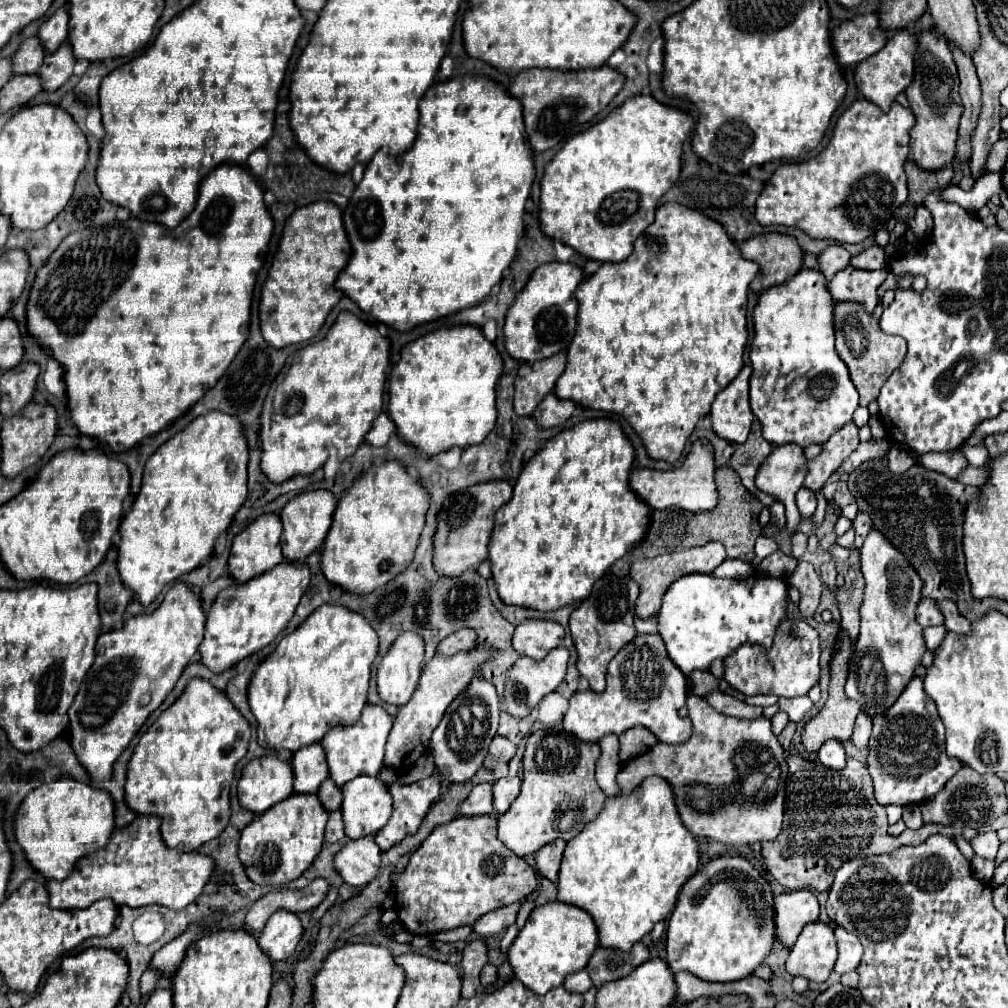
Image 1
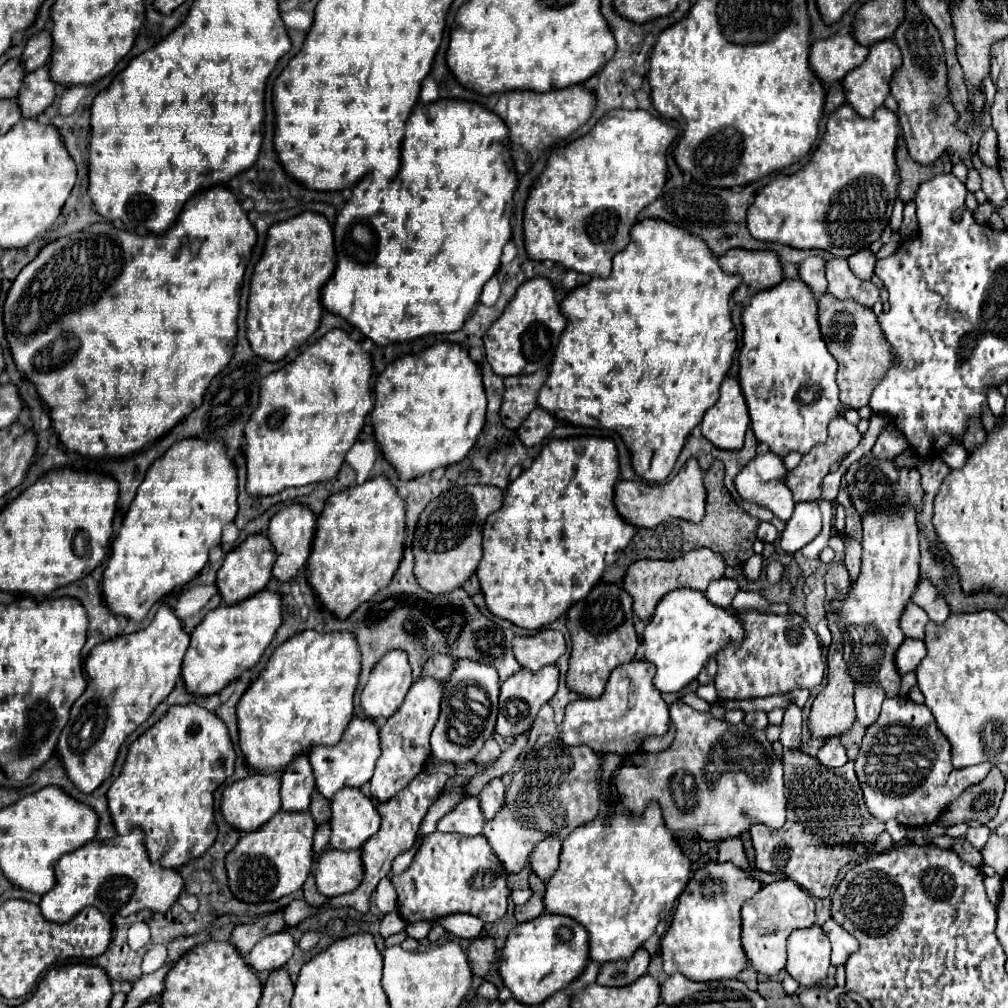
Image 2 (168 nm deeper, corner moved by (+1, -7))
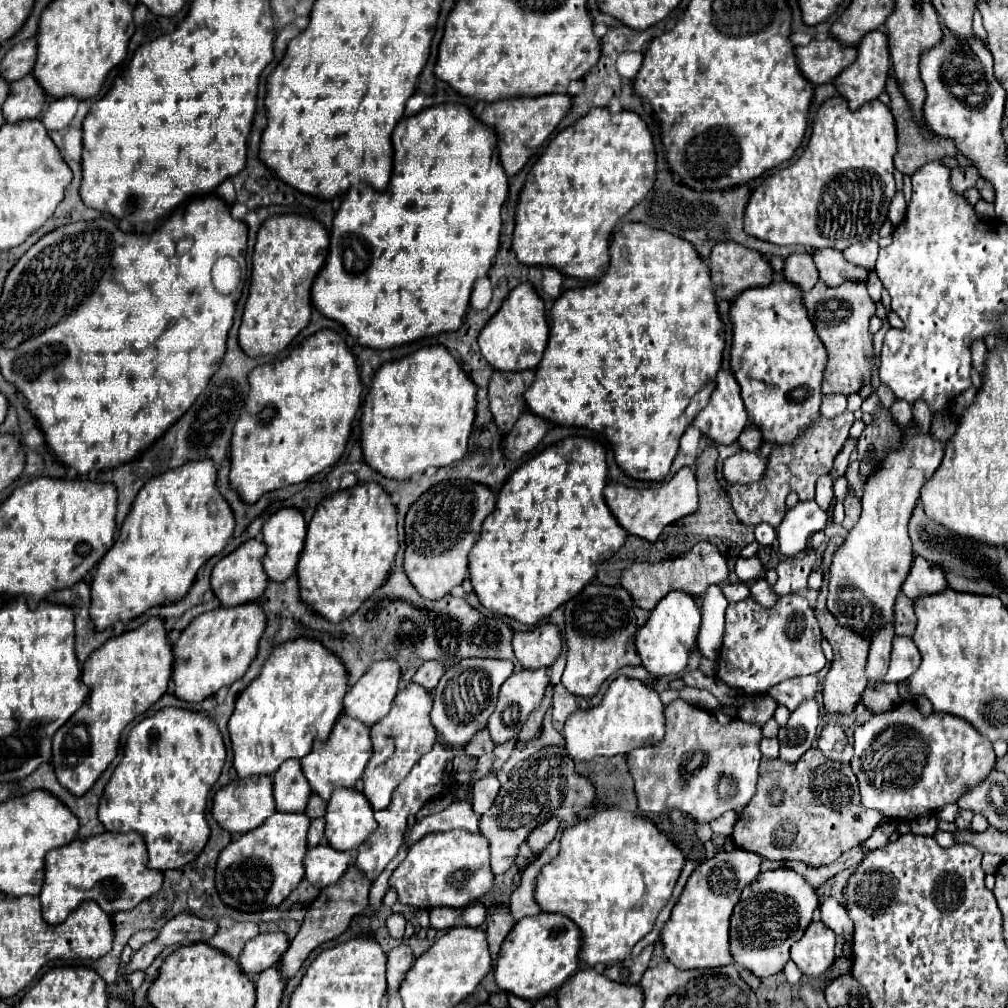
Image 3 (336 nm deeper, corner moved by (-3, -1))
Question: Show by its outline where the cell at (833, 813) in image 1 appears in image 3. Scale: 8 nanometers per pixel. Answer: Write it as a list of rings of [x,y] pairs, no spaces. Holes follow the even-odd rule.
[[[808,749],[796,763],[786,761],[762,761],[762,777],[760,787],[772,787],[772,783],[780,783],[784,787],[784,803],[780,807],[774,807],[768,803],[768,791],[758,791],[756,799],[748,803],[744,813],[738,817],[738,823],[734,827],[734,843],[740,849],[758,853],[760,857],[768,861],[802,861],[810,867],[824,867],[830,865],[840,857],[840,853],[848,851],[850,847],[866,841],[872,831],[878,827],[878,823],[884,819],[880,811],[870,811],[862,807],[860,803],[860,791],[858,791],[858,779],[852,773],[850,765],[836,763],[830,759],[824,759],[820,749]]]

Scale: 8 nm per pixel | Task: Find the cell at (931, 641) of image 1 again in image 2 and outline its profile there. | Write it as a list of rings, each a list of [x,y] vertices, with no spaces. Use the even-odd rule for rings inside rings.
[[[904,639],[900,649],[896,649],[896,669],[900,675],[906,675],[918,667],[924,659],[926,645],[920,639]]]

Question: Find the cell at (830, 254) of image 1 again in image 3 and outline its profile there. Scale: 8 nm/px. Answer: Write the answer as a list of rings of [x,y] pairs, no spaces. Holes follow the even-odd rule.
[[[794,253],[784,261],[784,277],[800,285],[802,291],[810,291],[818,281],[820,275],[814,265],[814,257],[810,253]]]

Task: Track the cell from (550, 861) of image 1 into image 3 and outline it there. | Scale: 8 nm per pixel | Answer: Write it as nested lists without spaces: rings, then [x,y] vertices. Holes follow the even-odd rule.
[[[550,819],[548,823],[542,823],[540,827],[536,827],[536,831],[532,831],[532,835],[528,837],[528,847],[536,853],[536,855],[540,855],[542,851],[544,851],[544,847],[556,837],[556,833],[558,833],[558,829],[560,829],[560,821],[558,819]]]

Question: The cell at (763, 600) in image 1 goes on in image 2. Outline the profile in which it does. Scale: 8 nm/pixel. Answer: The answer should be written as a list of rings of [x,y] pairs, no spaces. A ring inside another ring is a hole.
[[[678,589],[668,593],[660,605],[654,611],[654,617],[650,619],[650,623],[644,629],[642,635],[642,643],[644,643],[644,659],[648,663],[652,663],[656,667],[656,675],[654,675],[654,687],[662,693],[672,693],[672,691],[680,691],[684,689],[692,679],[698,677],[698,673],[702,671],[702,667],[708,663],[710,655],[716,655],[726,643],[730,641],[742,641],[744,637],[744,627],[742,623],[736,619],[736,613],[728,613],[726,609],[714,607],[704,593],[700,591],[692,591],[692,589]]]

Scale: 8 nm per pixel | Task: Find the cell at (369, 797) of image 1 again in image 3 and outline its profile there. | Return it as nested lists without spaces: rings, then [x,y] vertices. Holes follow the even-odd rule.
[[[336,789],[324,819],[326,839],[340,851],[358,849],[378,827],[370,801],[356,789]]]

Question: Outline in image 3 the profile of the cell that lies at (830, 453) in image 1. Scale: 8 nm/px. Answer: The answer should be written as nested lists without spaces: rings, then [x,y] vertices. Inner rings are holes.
[[[844,411],[842,415],[838,415],[834,419],[820,417],[812,425],[812,431],[808,431],[808,435],[800,437],[796,443],[792,443],[788,447],[780,447],[780,445],[774,447],[774,451],[770,453],[768,471],[766,471],[766,475],[760,483],[754,483],[754,485],[748,485],[748,487],[728,485],[726,493],[732,501],[732,507],[738,515],[738,519],[742,523],[748,523],[748,525],[768,523],[772,527],[778,527],[780,515],[784,515],[784,499],[790,491],[796,491],[800,501],[814,499],[816,479],[824,473],[830,473],[834,457],[844,447],[852,423],[854,423],[854,415],[850,411]]]

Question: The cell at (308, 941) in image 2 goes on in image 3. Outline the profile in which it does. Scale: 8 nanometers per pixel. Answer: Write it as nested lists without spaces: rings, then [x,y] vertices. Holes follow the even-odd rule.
[[[348,867],[346,875],[340,879],[340,883],[332,885],[332,887],[326,887],[320,891],[320,895],[310,903],[310,909],[302,921],[302,927],[298,931],[298,935],[292,939],[288,951],[284,953],[282,961],[280,961],[280,975],[284,979],[284,983],[288,983],[296,973],[298,969],[302,967],[302,963],[306,961],[306,957],[322,943],[326,941],[332,941],[336,939],[340,933],[346,931],[350,919],[354,915],[358,915],[362,909],[368,907],[368,891],[370,891],[370,885],[368,881],[362,877],[360,871],[356,871],[354,867]]]

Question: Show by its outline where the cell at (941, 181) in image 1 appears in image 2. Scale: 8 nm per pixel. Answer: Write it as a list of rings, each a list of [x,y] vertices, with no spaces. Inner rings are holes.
[[[900,135],[898,139],[898,147],[896,147],[896,163],[900,169],[900,185],[898,185],[898,195],[902,201],[910,201],[916,195],[916,189],[920,183],[940,175],[940,173],[950,173],[952,169],[952,161],[950,155],[944,153],[940,159],[936,159],[936,163],[932,165],[920,165],[916,163],[908,151],[906,151],[906,143]]]

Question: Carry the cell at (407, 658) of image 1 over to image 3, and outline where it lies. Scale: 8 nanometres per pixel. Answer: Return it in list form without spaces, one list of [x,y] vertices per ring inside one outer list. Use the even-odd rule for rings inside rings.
[[[382,659],[368,667],[358,683],[344,697],[344,713],[374,725],[388,715],[392,701],[398,693],[402,671],[398,661]]]

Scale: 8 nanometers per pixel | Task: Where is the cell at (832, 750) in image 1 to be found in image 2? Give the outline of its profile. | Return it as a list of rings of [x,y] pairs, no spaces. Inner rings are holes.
[[[830,737],[826,739],[826,743],[822,745],[822,749],[818,751],[816,759],[824,765],[824,767],[842,767],[848,761],[846,749],[842,747],[838,737]]]

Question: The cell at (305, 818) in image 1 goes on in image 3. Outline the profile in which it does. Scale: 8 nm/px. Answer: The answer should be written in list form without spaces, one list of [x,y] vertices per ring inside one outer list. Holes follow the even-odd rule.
[[[274,813],[254,831],[234,837],[234,841],[220,853],[216,865],[216,889],[220,899],[242,911],[280,905],[304,879],[308,827],[310,819],[304,813]]]

